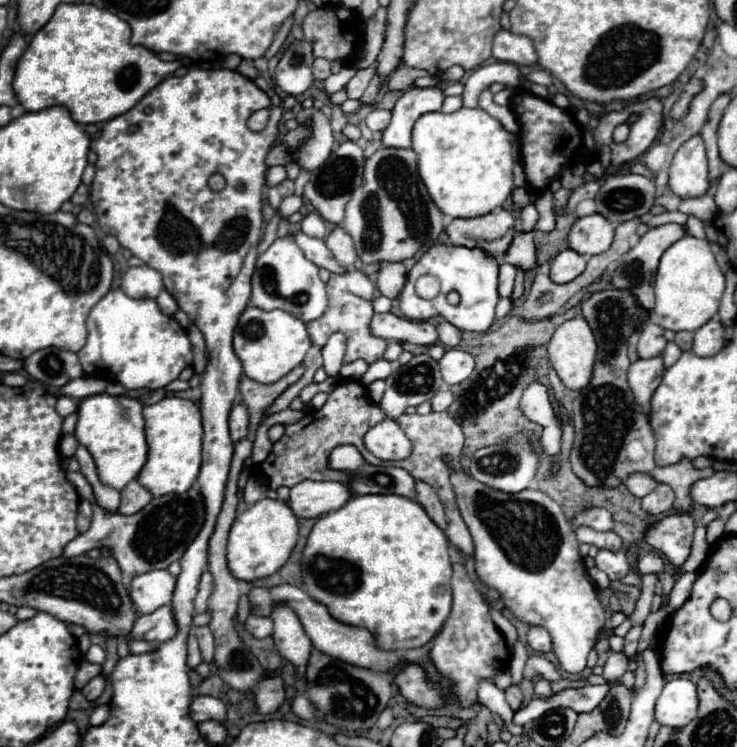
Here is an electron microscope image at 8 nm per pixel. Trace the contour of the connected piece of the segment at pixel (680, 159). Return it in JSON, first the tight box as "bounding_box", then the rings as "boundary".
{"bounding_box":[670,135,708,197],"boundary":[[[700,135],[690,137],[674,155],[670,165],[670,189],[680,197],[700,197],[708,191],[708,161]]]}

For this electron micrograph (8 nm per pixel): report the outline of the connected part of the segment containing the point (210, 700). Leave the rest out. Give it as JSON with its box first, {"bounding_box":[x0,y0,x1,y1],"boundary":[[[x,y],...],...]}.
{"bounding_box":[190,697,226,723],"boundary":[[[196,697],[190,705],[190,717],[200,723],[200,721],[218,721],[218,723],[226,723],[226,705],[216,699],[216,697]]]}

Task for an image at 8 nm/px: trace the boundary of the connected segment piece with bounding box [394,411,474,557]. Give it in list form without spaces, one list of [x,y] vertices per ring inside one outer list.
[[[446,411],[444,413],[428,413],[428,415],[408,415],[404,413],[402,417],[398,417],[398,425],[402,427],[402,431],[406,433],[406,437],[412,441],[412,455],[404,461],[398,461],[394,465],[398,467],[404,467],[416,481],[426,481],[430,487],[436,489],[442,505],[444,505],[444,511],[446,511],[446,519],[448,519],[448,529],[446,529],[446,537],[450,541],[452,547],[460,549],[464,553],[464,557],[470,557],[472,551],[474,551],[474,545],[472,545],[472,535],[464,523],[464,519],[460,517],[460,511],[458,511],[458,503],[456,503],[456,493],[450,485],[450,473],[452,471],[462,471],[462,447],[464,447],[464,433],[462,433],[462,427],[458,425],[458,421],[454,421],[454,417],[450,417]]]

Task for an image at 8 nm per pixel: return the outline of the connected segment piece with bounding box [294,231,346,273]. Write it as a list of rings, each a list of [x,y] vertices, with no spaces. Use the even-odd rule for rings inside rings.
[[[302,231],[294,235],[298,247],[304,251],[306,259],[312,261],[318,267],[328,269],[330,273],[344,273],[346,269],[342,269],[342,265],[338,265],[338,261],[334,259],[334,255],[330,253],[330,249],[326,247],[324,239],[316,239],[316,237],[308,237]]]

